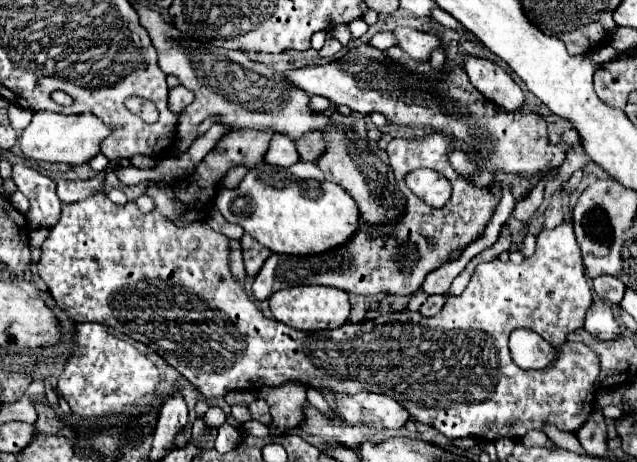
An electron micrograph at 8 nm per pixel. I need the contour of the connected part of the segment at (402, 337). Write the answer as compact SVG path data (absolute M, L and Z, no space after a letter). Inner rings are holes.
M95 192L89 194L87 198L79 200L79 202L71 202L71 204L63 204L63 212L59 222L49 230L47 240L41 246L41 260L37 264L39 276L41 280L47 284L49 294L53 296L53 300L57 302L57 306L67 312L67 316L71 316L71 320L75 322L101 322L107 324L113 330L119 330L121 334L131 336L133 340L139 340L143 344L147 344L149 348L157 350L159 356L163 356L175 370L179 370L205 398L221 398L227 392L233 390L261 390L263 386L269 388L277 388L281 384L287 382L297 382L303 384L307 388L315 388L317 392L325 394L325 396L333 396L333 394L347 394L353 396L357 392L375 392L375 394L385 394L397 402L401 402L407 412L411 414L411 418L415 418L417 422L429 424L433 428L437 428L441 434L445 434L447 438L455 440L455 438L463 438L463 436L473 436L485 442L493 442L497 438L521 438L525 436L529 430L541 430L541 426L545 422L555 424L559 430L565 432L573 432L577 430L587 416L593 410L593 400L595 400L595 380L599 376L599 360L597 354L581 344L581 346L563 346L567 342L567 334L581 328L585 324L585 312L591 308L593 298L591 298L591 286L587 282L587 276L583 272L583 262L581 262L581 250L579 244L575 242L575 234L573 234L573 224L571 222L563 222L551 230L543 230L537 234L537 250L531 258L525 258L519 266L511 264L511 262L501 262L499 258L493 258L489 262L481 262L477 264L467 288L463 290L463 294L459 296L447 296L445 298L445 306L441 308L439 314L427 318L419 312L411 312L411 310L395 310L395 312L387 312L381 314L375 320L363 320L357 324L345 322L343 326L339 326L337 330L321 330L321 332L303 332L303 330L295 330L289 328L287 324L281 324L277 320L265 318L263 312L255 306L255 302L247 296L245 288L241 286L239 280L233 278L231 270L229 270L229 238L215 232L207 222L191 222L187 226L175 226L169 218L161 216L159 212L149 212L143 214L135 202L127 202L125 206L117 206L113 204L105 192ZM515 328L529 328L535 330L537 334L541 334L547 342L555 344L559 350L557 362L545 370L523 370L513 362L509 356L509 334Z

